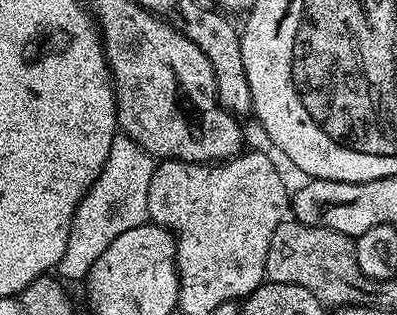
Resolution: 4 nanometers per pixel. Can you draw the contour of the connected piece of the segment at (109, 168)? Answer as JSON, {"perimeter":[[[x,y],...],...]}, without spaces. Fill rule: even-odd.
{"perimeter":[[[118,134],[111,142],[111,154],[89,193],[77,203],[75,218],[71,222],[71,234],[67,238],[67,250],[57,263],[56,275],[62,281],[84,281],[91,266],[119,234],[135,230],[135,226],[149,220],[147,210],[147,190],[151,190],[151,174],[155,167],[154,157],[142,150],[130,136]]]}

